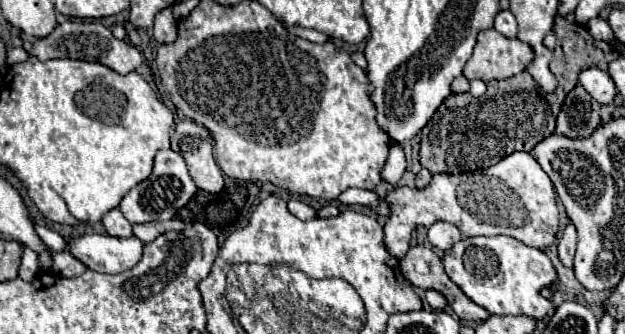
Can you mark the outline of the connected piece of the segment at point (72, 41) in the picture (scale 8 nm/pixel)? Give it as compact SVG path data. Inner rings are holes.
M65 20L65 22L57 24L55 30L47 38L35 40L29 54L35 56L37 60L77 58L77 60L87 60L87 62L99 62L119 74L127 74L131 70L137 70L141 64L141 52L133 44L129 44L127 40L117 40L111 34L111 30L97 20Z

